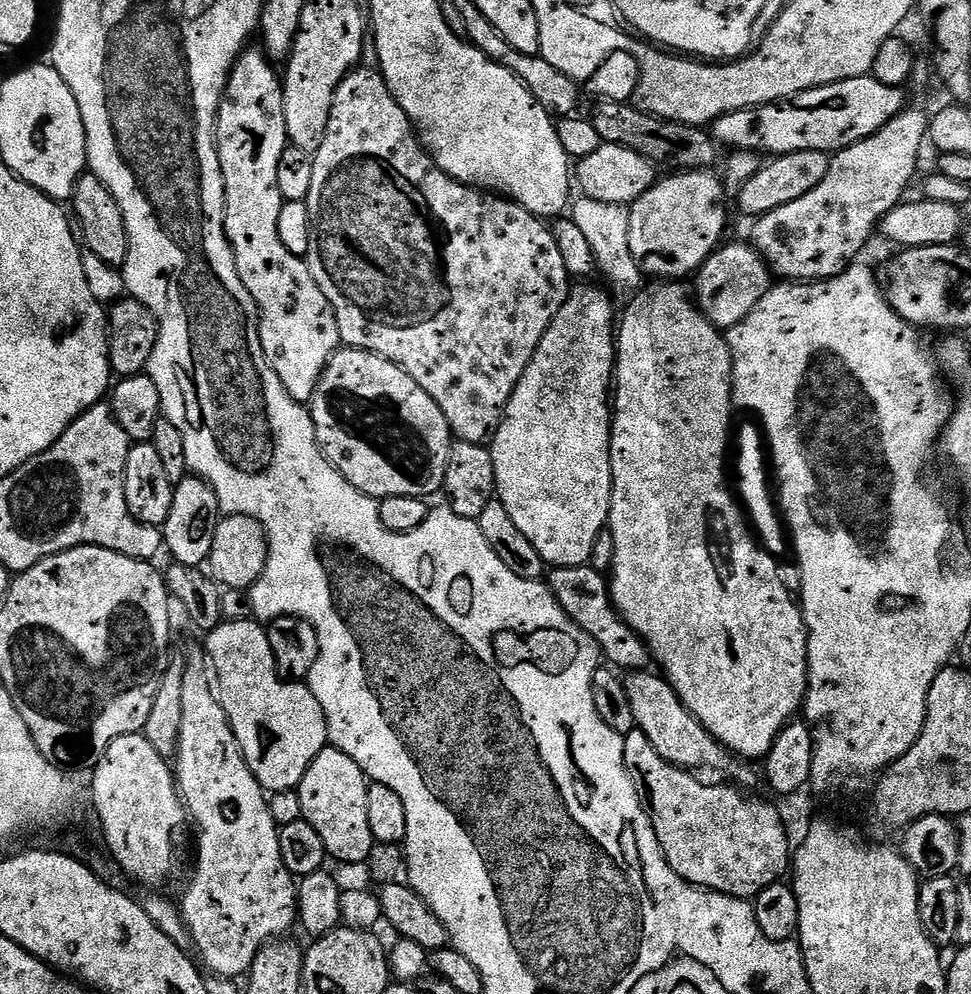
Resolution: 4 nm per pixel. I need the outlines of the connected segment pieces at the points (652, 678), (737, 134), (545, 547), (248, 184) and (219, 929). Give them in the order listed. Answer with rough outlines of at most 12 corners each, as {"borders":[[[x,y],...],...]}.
{"borders":[[[663,675],[623,677],[638,731],[666,762],[726,767],[726,749]],[[871,74],[728,112],[728,150],[835,154],[906,106]],[[580,282],[490,441],[496,496],[552,568],[612,505],[617,329]],[[241,52],[216,115],[224,233],[266,362],[307,405],[338,318],[278,238],[284,85]],[[186,652],[174,775],[200,835],[179,897],[199,963],[240,978],[297,923],[280,829]]]}

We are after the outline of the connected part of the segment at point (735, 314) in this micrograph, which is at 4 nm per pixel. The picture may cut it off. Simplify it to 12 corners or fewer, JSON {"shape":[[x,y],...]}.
{"shape":[[751,243],[717,247],[694,276],[715,328],[738,326],[774,284]]}

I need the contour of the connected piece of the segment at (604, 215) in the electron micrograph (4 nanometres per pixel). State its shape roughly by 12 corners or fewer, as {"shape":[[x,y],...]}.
{"shape":[[578,197],[570,219],[599,273],[634,294],[644,275],[630,254],[625,204]]}

